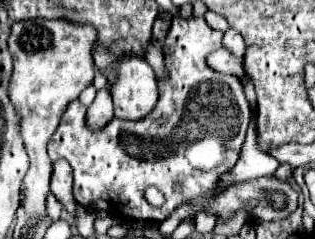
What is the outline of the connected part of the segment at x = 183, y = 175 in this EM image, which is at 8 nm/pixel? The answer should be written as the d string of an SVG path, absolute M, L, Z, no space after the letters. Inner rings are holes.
M175 16L173 18L173 24L171 24L169 34L167 34L167 44L173 50L173 54L165 58L165 66L169 70L169 80L159 84L159 102L157 102L155 110L139 122L123 122L119 118L113 118L103 130L91 132L85 126L87 108L79 100L73 100L69 104L69 108L65 110L51 142L49 142L49 158L53 162L59 158L65 158L71 164L71 168L73 168L73 196L79 204L91 206L91 202L107 202L109 208L115 208L123 218L163 222L179 206L195 204L197 200L211 196L212 202L205 209L205 212L213 214L213 216L229 218L229 216L233 216L233 212L245 210L249 200L259 198L261 188L273 188L273 190L281 190L287 194L287 208L285 210L273 210L269 204L257 204L257 208L253 208L253 212L249 216L251 222L281 220L281 218L287 218L289 214L293 214L297 210L297 192L287 182L283 182L275 176L263 176L263 178L231 184L223 192L214 192L221 174L229 172L235 166L246 138L247 129L253 118L252 108L245 97L241 80L237 76L217 74L207 66L207 54L221 48L221 36L223 36L223 32L209 28L205 18L195 18L195 16L191 16L191 18ZM177 182L183 186L183 190L179 194L173 192L173 186ZM151 186L155 186L165 196L165 202L163 202L163 206L159 206L159 208L151 206L149 212L145 212L145 208L141 210L141 194Z

